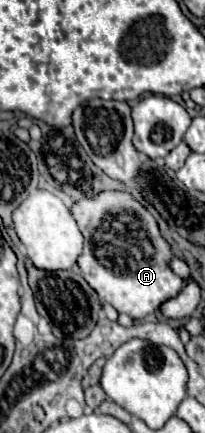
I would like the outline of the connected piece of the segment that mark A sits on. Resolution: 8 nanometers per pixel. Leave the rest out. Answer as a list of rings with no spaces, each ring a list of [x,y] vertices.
[[[118,191],[100,193],[100,197],[76,201],[72,215],[80,227],[80,233],[84,235],[84,251],[80,255],[78,267],[100,299],[108,301],[118,313],[126,313],[132,319],[144,319],[148,313],[154,313],[162,301],[174,297],[180,291],[182,279],[176,277],[168,267],[172,257],[168,243],[162,239],[154,217],[134,197]]]

